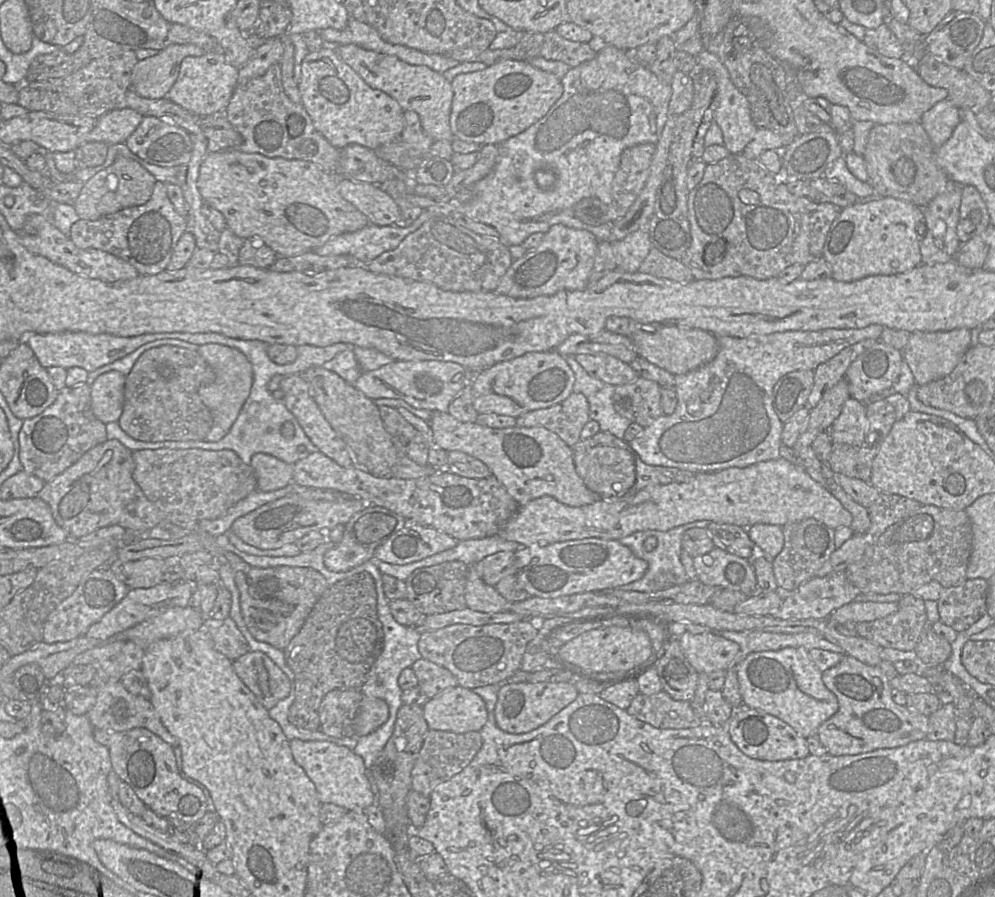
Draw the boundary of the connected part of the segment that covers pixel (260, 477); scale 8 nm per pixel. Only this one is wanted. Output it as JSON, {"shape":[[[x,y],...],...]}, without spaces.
{"shape":[[[270,454],[253,455],[251,467],[257,480],[257,490],[262,492],[279,490],[293,481],[293,465]]]}

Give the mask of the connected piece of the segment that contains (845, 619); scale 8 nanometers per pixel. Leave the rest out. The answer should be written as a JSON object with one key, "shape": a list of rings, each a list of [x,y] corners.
{"shape":[[[853,601],[836,609],[828,618],[835,625],[872,621],[898,610],[898,602]]]}

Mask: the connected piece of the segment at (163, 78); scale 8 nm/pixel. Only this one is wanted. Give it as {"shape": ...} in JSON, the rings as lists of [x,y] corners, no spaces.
{"shape":[[[171,44],[155,56],[139,60],[131,74],[131,89],[141,97],[167,97],[175,83],[182,60],[207,53],[194,44]]]}

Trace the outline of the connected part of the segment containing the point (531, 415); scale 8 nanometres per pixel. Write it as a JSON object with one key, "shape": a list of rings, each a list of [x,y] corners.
{"shape":[[[572,392],[565,400],[551,407],[522,414],[517,417],[515,426],[542,426],[573,447],[580,440],[581,430],[589,419],[587,398],[582,393]]]}

